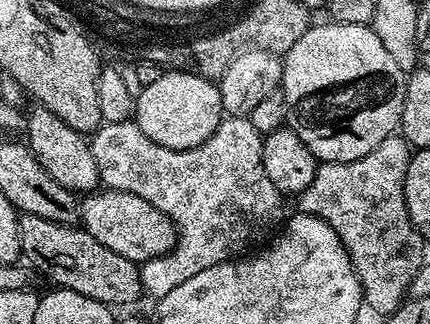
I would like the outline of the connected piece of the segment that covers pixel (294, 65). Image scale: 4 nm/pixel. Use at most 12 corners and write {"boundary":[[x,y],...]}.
{"boundary":[[370,26],[284,54],[285,119],[318,162],[398,132],[405,79]]}

